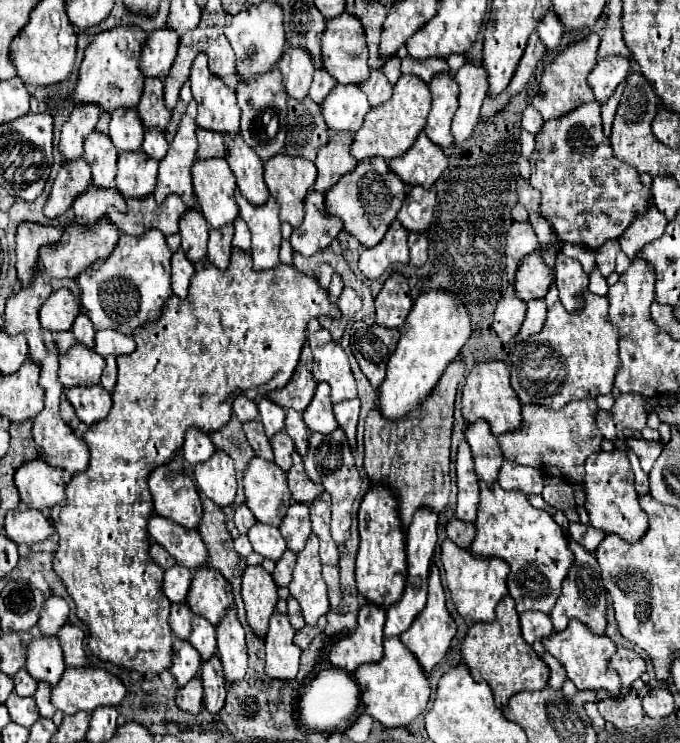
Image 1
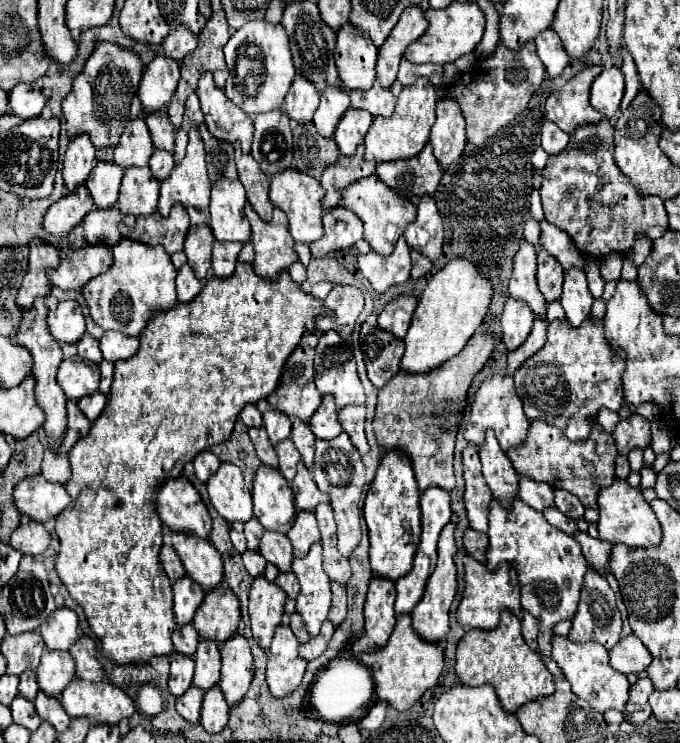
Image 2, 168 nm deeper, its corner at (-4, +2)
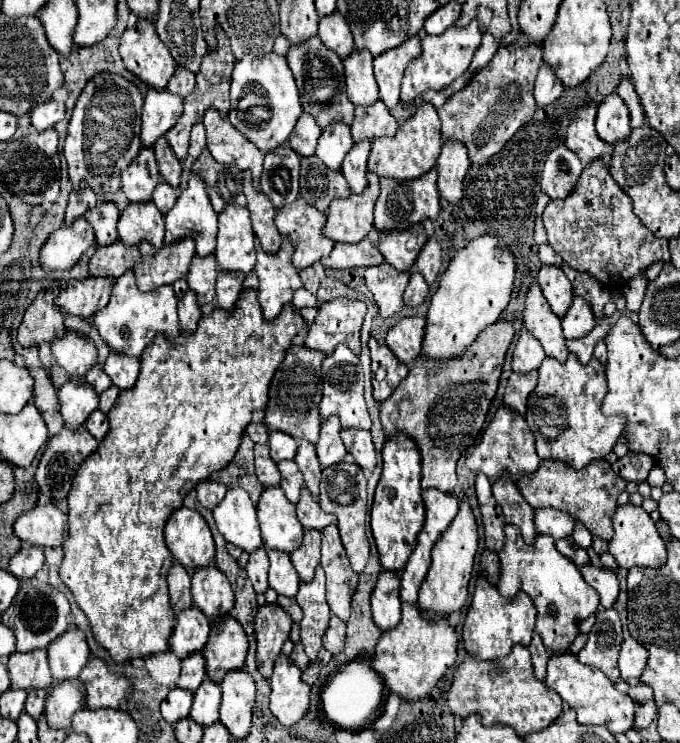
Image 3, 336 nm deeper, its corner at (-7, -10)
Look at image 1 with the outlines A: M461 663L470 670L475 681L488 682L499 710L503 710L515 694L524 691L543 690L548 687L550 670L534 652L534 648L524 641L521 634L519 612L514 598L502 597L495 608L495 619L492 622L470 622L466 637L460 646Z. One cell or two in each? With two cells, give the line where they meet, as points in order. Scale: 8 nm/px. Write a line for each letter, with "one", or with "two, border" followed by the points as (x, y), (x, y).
A: one

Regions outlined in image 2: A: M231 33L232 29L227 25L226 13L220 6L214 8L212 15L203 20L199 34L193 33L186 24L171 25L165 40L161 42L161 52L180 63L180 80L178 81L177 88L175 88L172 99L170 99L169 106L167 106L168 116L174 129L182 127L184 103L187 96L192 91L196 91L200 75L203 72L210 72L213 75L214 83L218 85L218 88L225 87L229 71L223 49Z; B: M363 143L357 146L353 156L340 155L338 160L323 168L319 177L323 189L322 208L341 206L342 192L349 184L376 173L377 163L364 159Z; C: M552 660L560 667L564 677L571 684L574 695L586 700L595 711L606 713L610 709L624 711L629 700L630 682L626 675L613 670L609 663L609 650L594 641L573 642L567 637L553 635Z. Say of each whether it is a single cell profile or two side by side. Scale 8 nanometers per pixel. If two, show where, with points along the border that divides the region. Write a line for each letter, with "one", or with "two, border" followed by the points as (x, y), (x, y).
A: two, border (199, 34), (196, 46), (180, 63)
B: one
C: one

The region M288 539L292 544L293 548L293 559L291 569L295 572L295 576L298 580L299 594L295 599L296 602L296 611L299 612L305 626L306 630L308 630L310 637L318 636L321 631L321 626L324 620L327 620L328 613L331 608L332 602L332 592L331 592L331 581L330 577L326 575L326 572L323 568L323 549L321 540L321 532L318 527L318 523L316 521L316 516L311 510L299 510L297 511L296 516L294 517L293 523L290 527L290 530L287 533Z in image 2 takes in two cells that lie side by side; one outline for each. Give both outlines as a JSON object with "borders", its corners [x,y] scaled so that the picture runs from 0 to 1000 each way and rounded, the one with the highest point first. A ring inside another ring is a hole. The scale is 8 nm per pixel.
{"borders":[[[[457,686],[437,688],[422,721],[429,732],[431,748],[434,751],[450,748],[459,732],[471,731],[472,727],[472,716],[462,689]]],[[[472,731],[459,732],[446,751],[432,751],[428,766],[438,781],[440,799],[434,806],[456,857],[468,856],[487,818],[488,797],[485,777],[475,764]]]]}

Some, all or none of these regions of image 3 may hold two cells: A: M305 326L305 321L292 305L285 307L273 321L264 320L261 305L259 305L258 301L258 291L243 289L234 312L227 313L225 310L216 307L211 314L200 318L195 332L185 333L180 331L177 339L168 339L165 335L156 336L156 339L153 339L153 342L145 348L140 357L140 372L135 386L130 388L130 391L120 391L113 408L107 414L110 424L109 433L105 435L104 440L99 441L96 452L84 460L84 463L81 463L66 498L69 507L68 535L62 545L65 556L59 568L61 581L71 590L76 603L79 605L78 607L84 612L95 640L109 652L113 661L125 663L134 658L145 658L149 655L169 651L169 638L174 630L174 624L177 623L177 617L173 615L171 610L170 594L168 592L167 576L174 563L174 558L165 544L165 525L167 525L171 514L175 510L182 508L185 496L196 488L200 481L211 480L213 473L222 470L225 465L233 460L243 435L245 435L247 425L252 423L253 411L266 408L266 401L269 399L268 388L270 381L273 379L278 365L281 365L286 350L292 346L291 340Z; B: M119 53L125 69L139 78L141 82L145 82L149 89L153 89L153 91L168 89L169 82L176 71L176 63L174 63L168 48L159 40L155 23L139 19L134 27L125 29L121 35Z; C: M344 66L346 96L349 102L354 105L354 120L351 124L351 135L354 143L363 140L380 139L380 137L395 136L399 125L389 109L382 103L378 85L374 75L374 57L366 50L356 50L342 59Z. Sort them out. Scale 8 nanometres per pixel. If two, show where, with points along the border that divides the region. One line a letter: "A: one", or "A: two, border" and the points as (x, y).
A: one
B: one
C: two, border (380, 99), (367, 106), (354, 107)

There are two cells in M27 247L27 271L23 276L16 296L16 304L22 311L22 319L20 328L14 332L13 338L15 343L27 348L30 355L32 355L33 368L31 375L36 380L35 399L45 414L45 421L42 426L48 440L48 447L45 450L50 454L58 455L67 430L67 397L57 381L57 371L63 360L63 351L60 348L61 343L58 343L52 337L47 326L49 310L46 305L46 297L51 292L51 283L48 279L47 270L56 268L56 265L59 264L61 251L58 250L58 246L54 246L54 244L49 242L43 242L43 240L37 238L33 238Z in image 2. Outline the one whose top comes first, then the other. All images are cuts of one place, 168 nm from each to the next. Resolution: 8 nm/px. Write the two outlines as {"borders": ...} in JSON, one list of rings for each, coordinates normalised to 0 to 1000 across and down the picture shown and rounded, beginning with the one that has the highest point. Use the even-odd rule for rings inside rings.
{"borders":[[[[49,320],[40,332],[40,365],[24,398],[24,409],[29,419],[46,415],[46,409],[50,408],[54,398],[74,396],[75,381],[71,376],[69,363],[82,361],[90,345],[85,331],[54,320]]],[[[54,398],[53,402],[50,402],[50,408],[46,409],[46,415],[32,419],[29,441],[26,441],[26,445],[21,447],[19,455],[22,462],[40,468],[44,478],[47,478],[49,495],[46,505],[49,505],[53,511],[51,537],[56,546],[59,546],[66,557],[66,567],[62,573],[71,592],[71,602],[66,606],[74,611],[85,612],[87,603],[91,599],[99,579],[99,534],[94,532],[84,513],[84,499],[93,485],[93,472],[91,468],[88,468],[90,462],[85,462],[81,455],[76,454],[69,439],[72,417],[68,410],[68,400],[69,398]]]]}

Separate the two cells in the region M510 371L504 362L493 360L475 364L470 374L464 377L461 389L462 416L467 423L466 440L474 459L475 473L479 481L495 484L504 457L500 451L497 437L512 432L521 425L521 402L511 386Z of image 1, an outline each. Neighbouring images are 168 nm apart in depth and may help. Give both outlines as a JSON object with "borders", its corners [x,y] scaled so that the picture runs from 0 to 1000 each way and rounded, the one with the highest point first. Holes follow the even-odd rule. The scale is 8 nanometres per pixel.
{"borders":[[[[725,485],[699,490],[691,503],[682,507],[678,524],[679,560],[687,572],[699,571],[701,565],[715,565],[726,587],[753,581],[766,572],[766,541],[751,520],[750,499],[741,487]]],[[[701,565],[699,571],[687,572],[684,587],[693,603],[704,647],[718,653],[728,651],[741,620],[731,587],[724,584],[715,565]]]]}

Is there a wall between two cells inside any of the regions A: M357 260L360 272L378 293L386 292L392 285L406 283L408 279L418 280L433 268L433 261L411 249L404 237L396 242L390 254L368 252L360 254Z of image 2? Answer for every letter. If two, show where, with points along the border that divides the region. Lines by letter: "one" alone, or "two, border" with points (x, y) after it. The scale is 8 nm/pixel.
A: two, border (411, 249), (410, 264), (410, 278)

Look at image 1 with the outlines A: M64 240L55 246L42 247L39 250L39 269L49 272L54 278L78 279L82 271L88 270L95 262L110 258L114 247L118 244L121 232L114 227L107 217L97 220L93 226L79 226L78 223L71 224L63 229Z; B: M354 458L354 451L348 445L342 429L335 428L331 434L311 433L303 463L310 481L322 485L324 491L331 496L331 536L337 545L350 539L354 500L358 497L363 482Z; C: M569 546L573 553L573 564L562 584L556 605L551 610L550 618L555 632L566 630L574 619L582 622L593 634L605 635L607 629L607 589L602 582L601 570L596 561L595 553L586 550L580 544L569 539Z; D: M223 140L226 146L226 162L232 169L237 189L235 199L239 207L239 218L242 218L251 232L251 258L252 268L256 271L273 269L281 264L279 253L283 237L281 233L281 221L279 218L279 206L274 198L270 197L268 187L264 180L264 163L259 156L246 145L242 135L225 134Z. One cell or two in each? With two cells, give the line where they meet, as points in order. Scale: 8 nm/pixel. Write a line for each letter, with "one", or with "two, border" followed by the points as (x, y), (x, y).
A: one
B: one
C: one
D: two, border (237, 188), (253, 205), (262, 205), (269, 196)

